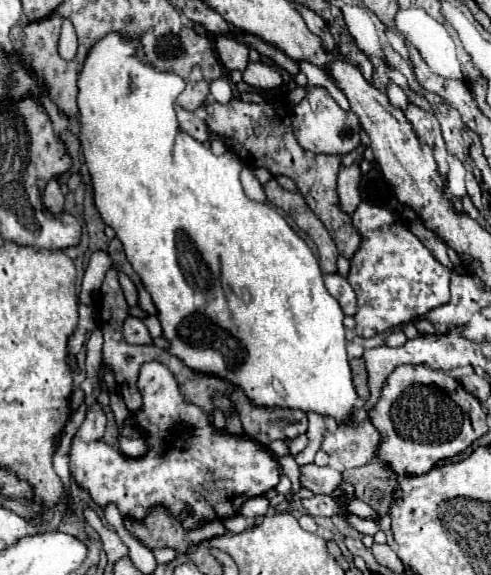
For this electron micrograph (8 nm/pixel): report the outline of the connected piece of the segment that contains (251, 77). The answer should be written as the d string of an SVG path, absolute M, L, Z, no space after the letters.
M262 61L248 63L244 71L244 81L256 89L274 89L282 85L280 73L272 65L266 65Z

